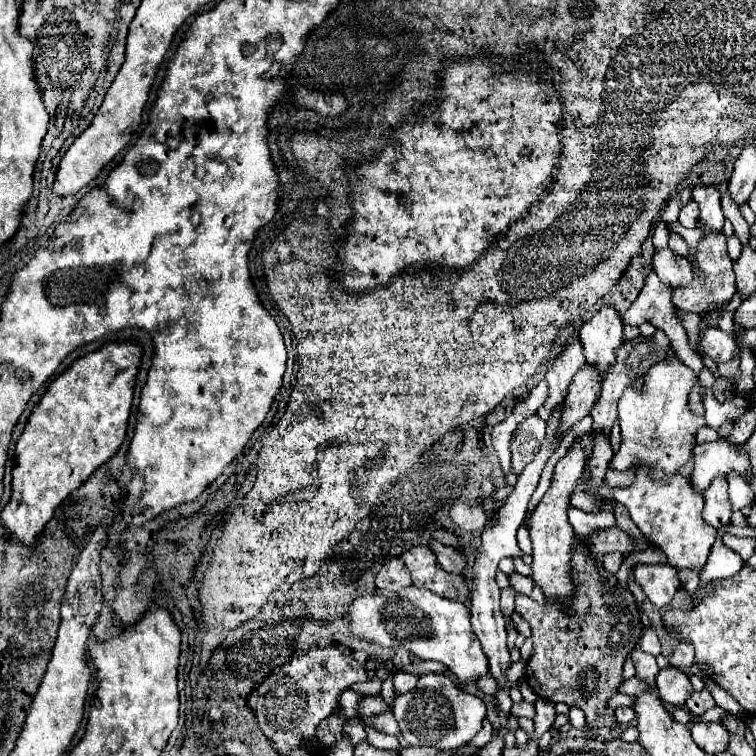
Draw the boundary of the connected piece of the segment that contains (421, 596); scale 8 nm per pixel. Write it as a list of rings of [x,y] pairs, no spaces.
[[[409,585],[397,593],[389,589],[365,593],[353,599],[349,607],[349,629],[363,641],[391,649],[403,647],[419,659],[441,661],[459,677],[461,683],[477,681],[489,671],[481,643],[469,625],[469,607],[461,601],[439,597],[429,589]]]

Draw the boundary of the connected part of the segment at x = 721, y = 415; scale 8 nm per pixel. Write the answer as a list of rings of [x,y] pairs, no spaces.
[[[707,389],[704,401],[705,419],[706,426],[712,429],[719,429],[725,421],[735,421],[748,410],[750,404],[749,400],[742,396],[731,396],[724,403],[718,403],[713,397],[712,391]]]

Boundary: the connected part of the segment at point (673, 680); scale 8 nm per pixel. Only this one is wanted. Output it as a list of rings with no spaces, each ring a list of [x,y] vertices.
[[[665,667],[657,673],[657,689],[661,699],[671,705],[683,705],[687,697],[693,693],[689,675],[685,675],[677,667]]]

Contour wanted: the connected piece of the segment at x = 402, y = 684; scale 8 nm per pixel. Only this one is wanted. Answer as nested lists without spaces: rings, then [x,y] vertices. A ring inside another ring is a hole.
[[[399,671],[395,673],[395,679],[393,679],[395,697],[405,693],[405,691],[411,691],[417,683],[419,675],[413,675],[413,673],[405,673],[405,671]]]

